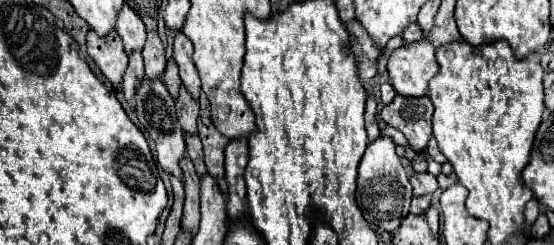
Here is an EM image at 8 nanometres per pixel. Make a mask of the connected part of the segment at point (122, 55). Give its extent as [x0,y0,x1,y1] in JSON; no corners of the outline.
[87,31,127,85]

